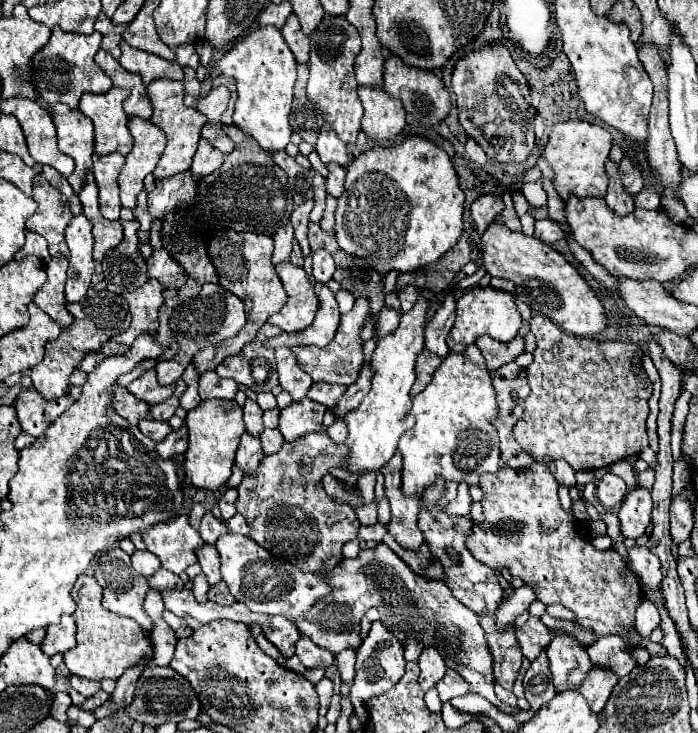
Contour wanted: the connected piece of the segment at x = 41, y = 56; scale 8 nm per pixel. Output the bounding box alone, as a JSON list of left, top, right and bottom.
[33,27,113,109]

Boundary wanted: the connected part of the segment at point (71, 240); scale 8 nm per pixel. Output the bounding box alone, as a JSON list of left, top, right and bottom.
[65,215,95,303]

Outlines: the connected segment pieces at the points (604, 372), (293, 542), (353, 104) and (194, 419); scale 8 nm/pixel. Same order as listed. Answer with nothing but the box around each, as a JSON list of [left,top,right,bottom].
[[513,315,653,471],[235,433,361,571],[307,15,363,145],[183,399,245,491]]

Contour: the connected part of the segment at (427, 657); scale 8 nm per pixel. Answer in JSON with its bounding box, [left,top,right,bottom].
[419,645,447,691]

